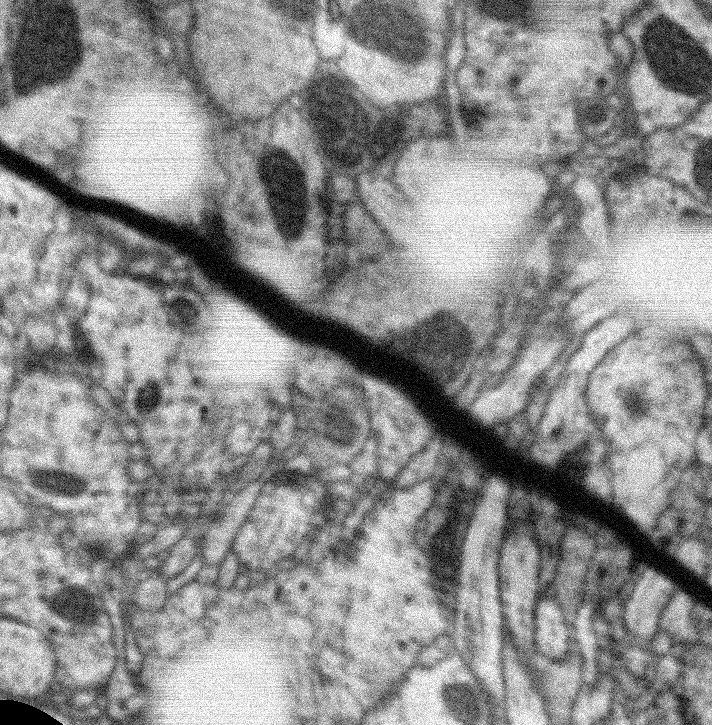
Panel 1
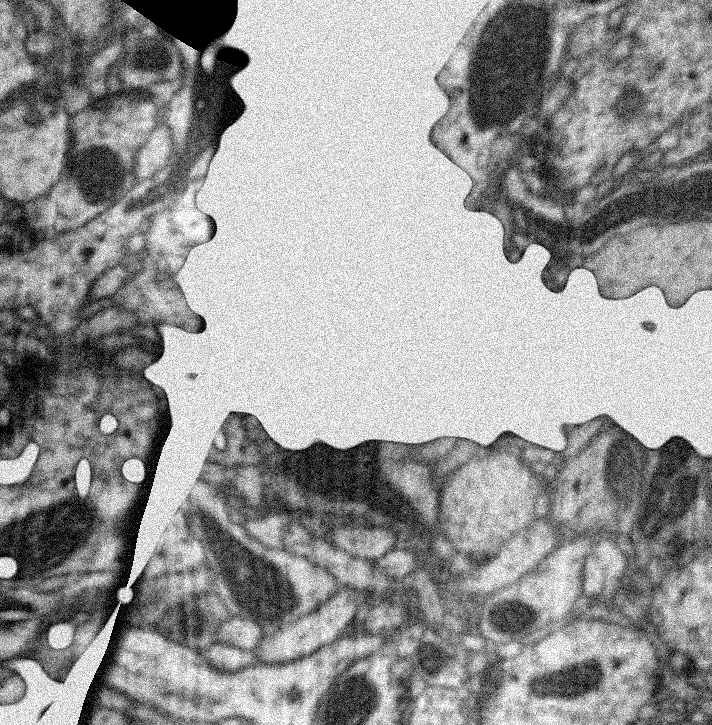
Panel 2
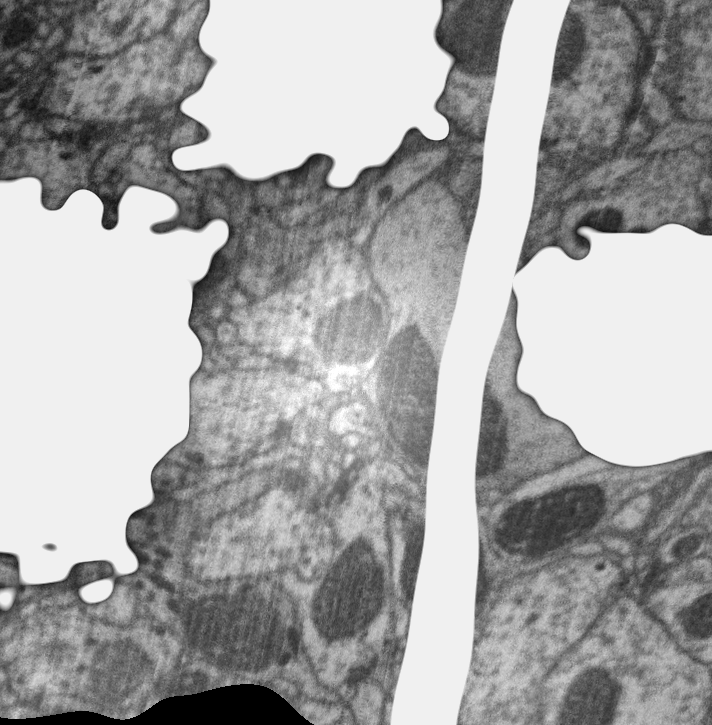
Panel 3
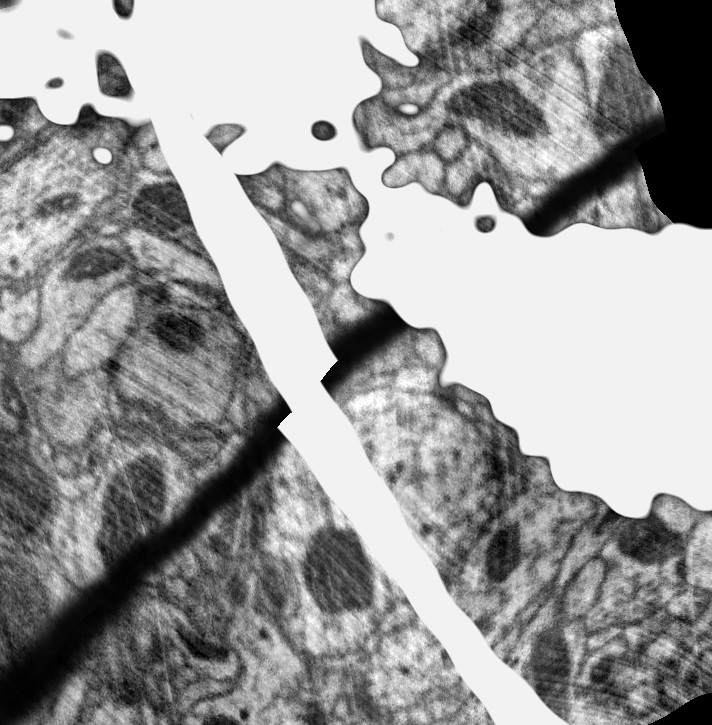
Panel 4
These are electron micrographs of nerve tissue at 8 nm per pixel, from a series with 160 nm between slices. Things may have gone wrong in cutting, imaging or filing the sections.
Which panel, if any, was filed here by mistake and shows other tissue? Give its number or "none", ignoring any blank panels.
none

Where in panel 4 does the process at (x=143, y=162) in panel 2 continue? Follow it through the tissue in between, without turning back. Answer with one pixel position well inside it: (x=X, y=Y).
(x=580, y=597)

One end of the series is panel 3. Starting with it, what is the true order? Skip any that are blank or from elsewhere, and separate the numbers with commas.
3, 1, 4, 2

